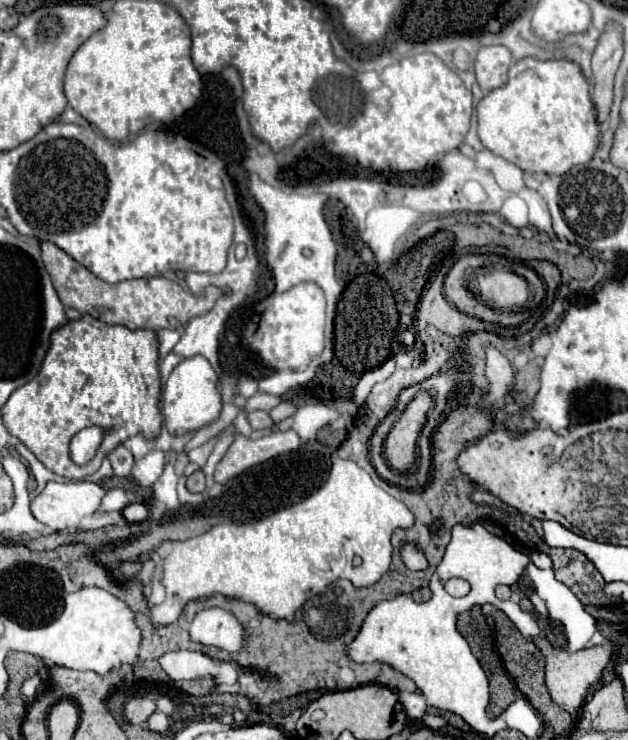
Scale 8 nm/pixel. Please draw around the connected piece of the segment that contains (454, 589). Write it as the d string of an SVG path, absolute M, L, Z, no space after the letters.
M452 578L452 580L448 580L446 584L444 584L444 588L446 588L446 592L448 594L452 594L452 596L466 596L468 592L470 592L470 584L466 582L466 580L462 580L462 578Z

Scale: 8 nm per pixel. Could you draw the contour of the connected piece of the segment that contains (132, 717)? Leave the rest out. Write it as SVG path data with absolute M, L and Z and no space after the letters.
M130 698L124 708L124 718L130 724L144 724L156 710L156 702L150 698Z

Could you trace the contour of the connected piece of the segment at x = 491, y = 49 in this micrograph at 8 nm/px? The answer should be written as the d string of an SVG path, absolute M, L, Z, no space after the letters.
M486 46L476 54L474 68L476 80L484 92L504 86L508 78L508 68L512 64L512 54L504 46Z

